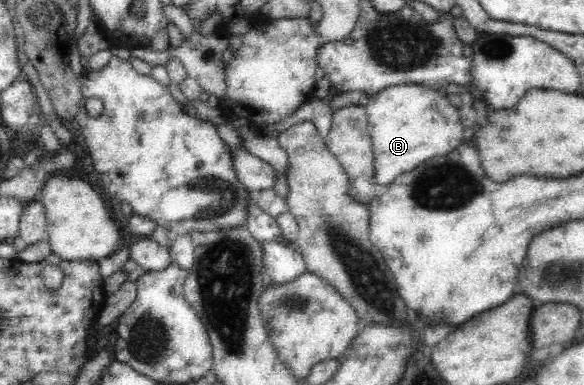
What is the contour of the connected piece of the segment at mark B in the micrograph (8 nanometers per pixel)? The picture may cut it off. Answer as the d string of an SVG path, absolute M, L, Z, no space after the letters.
M402 84L382 89L369 97L365 107L379 189L388 187L400 173L415 169L422 161L450 153L464 138L458 108L440 96L438 90L423 85Z

